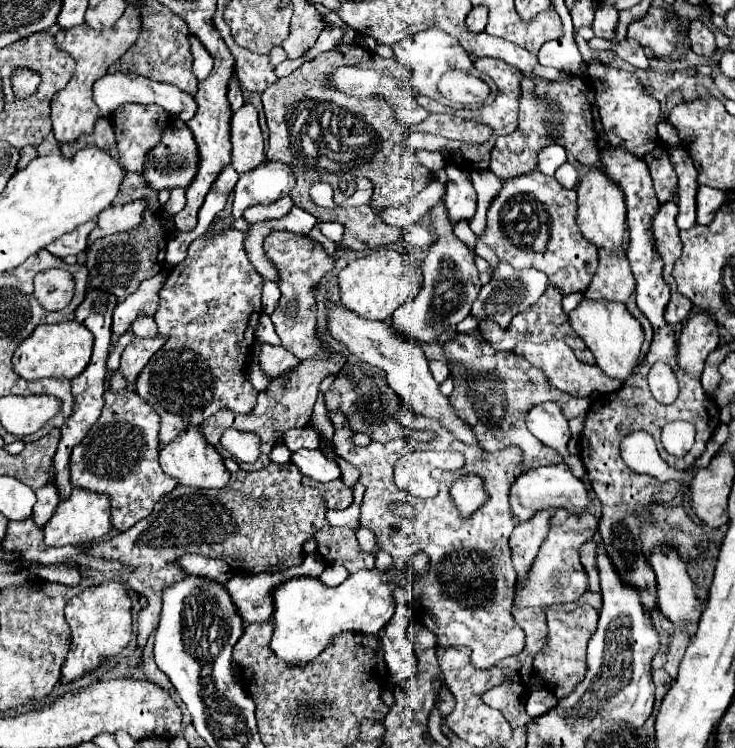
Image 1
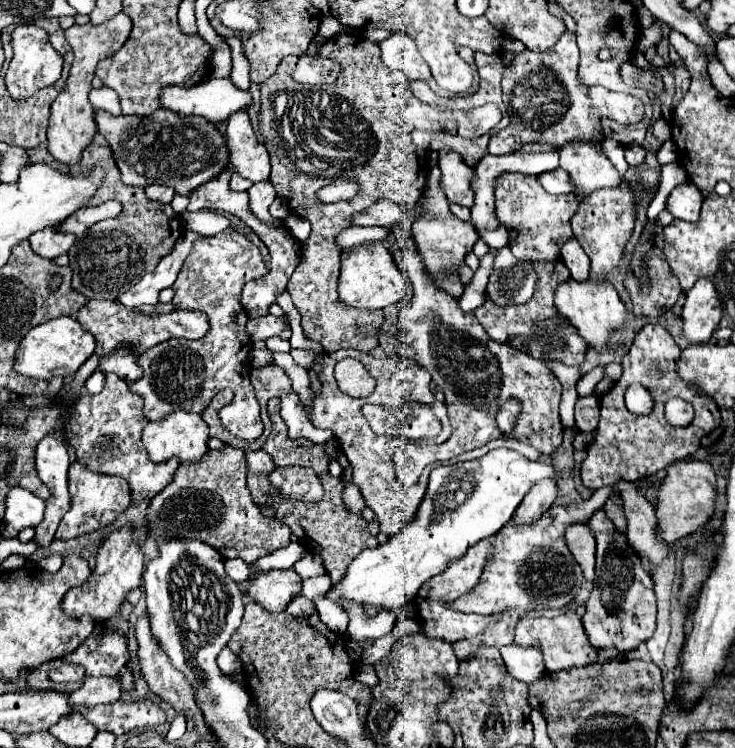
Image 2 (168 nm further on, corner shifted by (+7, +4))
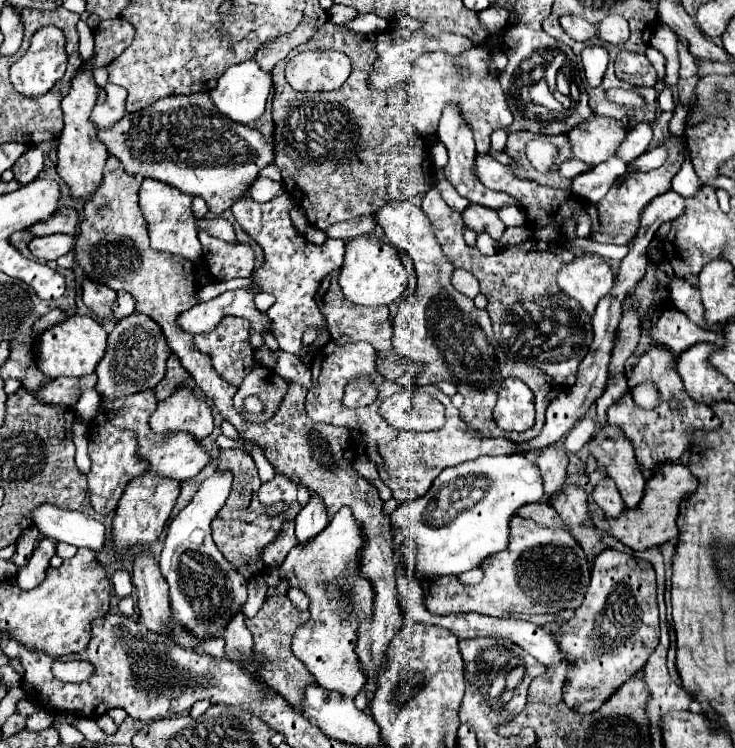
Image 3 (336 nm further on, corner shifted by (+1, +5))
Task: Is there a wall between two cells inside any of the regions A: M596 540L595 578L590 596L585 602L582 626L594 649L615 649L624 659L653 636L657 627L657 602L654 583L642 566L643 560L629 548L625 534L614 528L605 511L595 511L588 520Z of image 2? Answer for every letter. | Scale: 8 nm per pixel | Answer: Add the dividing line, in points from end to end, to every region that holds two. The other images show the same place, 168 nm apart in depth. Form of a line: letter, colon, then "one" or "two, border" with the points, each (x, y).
A: one

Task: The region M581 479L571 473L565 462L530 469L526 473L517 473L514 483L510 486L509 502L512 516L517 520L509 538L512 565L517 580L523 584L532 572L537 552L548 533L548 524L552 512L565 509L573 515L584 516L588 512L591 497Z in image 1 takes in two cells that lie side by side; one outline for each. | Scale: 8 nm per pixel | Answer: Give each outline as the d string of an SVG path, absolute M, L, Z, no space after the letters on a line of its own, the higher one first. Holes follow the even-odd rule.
M565 462L530 469L526 473L517 473L510 486L509 502L512 516L517 521L530 521L538 512L556 512L565 509L573 515L584 516L588 512L591 497L581 479L571 473Z
M538 512L530 521L517 521L509 538L512 565L517 580L523 584L532 572L537 552L548 533L548 524L552 512Z

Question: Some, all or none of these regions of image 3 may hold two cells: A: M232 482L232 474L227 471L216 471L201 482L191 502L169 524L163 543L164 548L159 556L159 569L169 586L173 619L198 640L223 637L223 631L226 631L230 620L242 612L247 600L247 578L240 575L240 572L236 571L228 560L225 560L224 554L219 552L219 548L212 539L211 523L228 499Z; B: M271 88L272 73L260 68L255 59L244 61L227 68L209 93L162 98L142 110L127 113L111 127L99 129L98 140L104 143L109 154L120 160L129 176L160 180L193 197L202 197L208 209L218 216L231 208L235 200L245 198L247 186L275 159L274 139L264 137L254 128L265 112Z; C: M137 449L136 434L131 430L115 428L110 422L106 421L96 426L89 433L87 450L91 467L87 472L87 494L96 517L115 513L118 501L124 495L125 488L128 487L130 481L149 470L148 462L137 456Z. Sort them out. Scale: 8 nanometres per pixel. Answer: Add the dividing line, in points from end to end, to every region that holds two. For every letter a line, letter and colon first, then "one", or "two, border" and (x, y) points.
A: one
B: two, border (208, 93), (207, 96), (211, 103), (229, 119), (253, 126)
C: one

